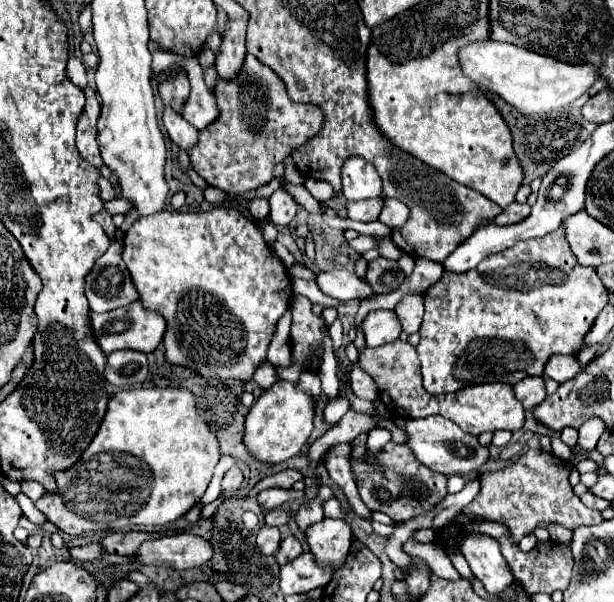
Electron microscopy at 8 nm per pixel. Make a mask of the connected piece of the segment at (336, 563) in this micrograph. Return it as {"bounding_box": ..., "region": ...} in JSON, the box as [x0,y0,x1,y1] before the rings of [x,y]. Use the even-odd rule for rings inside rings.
{"bounding_box":[306,517,352,569],"region":[[[324,517],[320,523],[312,523],[312,527],[308,527],[306,539],[318,563],[340,569],[352,545],[352,531],[344,519]]]}

